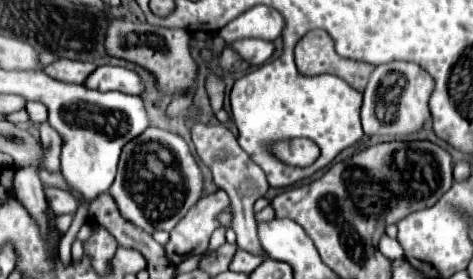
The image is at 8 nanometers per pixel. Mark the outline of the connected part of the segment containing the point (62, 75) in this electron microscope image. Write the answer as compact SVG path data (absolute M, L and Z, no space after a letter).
M56 60L44 68L44 72L60 82L72 82L72 84L82 84L86 76L94 70L92 64L86 62L70 62L70 60Z

